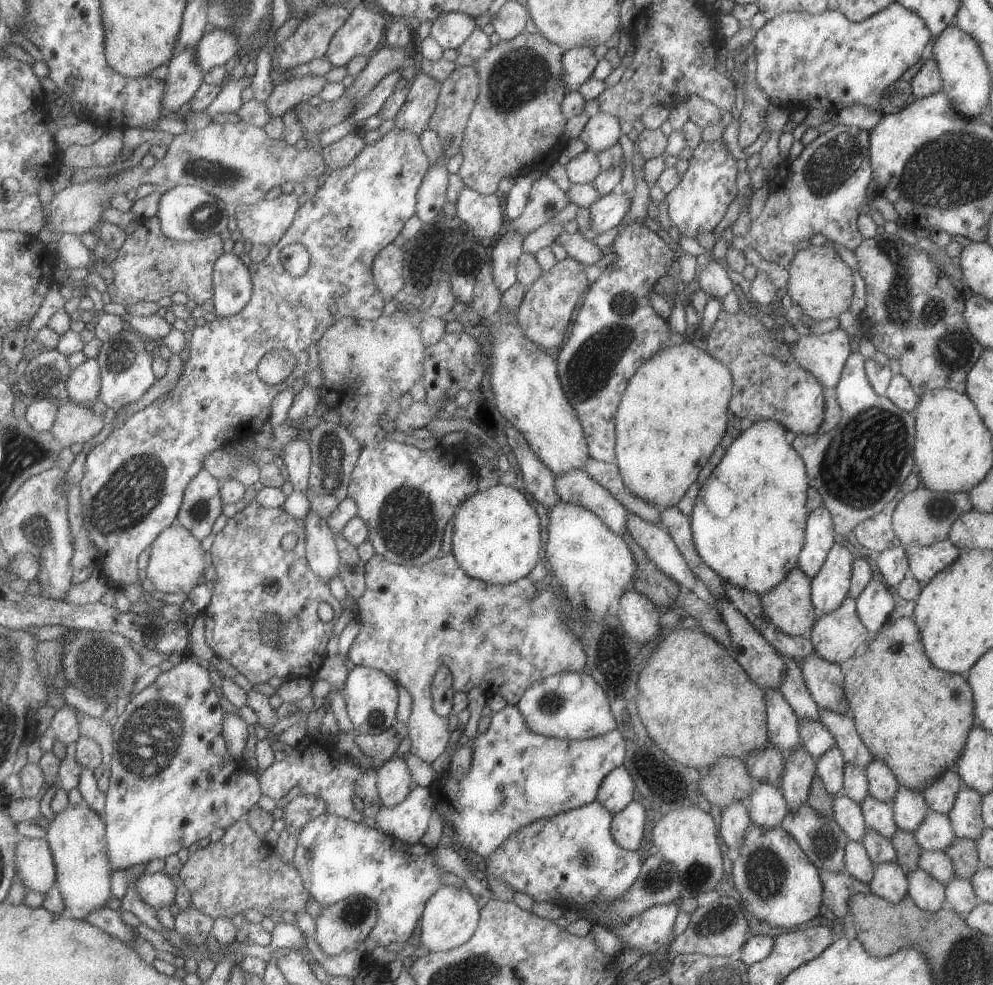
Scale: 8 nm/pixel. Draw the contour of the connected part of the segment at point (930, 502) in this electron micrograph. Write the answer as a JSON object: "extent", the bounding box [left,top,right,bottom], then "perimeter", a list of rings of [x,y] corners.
{"extent":[892,484,971,547],"perimeter":[[[920,484],[897,501],[892,512],[892,529],[901,545],[914,544],[926,547],[947,539],[953,521],[971,508],[967,493],[935,492]]]}

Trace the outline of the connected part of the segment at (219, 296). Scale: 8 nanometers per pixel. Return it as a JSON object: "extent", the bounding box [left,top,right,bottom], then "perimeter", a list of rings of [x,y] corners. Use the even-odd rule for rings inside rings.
{"extent":[214,253,253,317],"perimeter":[[[223,253],[214,266],[215,314],[230,317],[239,314],[251,302],[253,275],[247,264],[233,253]]]}

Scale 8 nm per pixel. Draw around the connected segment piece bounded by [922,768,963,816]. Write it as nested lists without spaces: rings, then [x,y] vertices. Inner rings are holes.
[[[954,768],[946,770],[933,784],[930,784],[923,792],[925,802],[933,812],[947,815],[953,806],[957,791],[961,789],[963,782]]]

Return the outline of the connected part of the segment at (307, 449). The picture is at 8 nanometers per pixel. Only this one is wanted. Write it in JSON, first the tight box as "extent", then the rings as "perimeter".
{"extent":[281,439,312,492],"perimeter":[[[297,439],[281,449],[293,490],[308,492],[312,469],[312,450],[308,441]]]}

